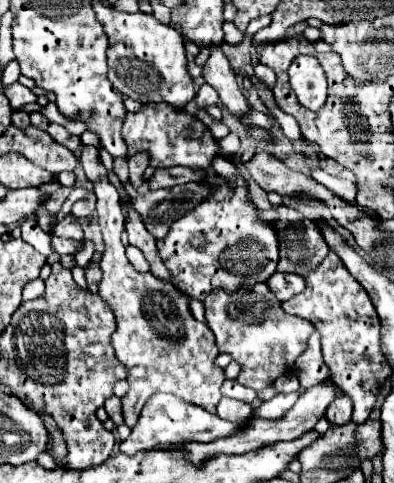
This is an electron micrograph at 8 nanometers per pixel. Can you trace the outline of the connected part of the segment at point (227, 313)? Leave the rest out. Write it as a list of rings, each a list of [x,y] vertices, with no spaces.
[[[255,284],[251,290],[241,288],[233,294],[215,290],[205,298],[203,304],[209,328],[217,338],[219,352],[231,354],[233,360],[243,366],[237,380],[255,392],[269,388],[279,376],[289,372],[297,356],[305,350],[311,332],[315,330],[311,322],[283,312],[281,302],[271,296],[271,290],[265,284]]]

